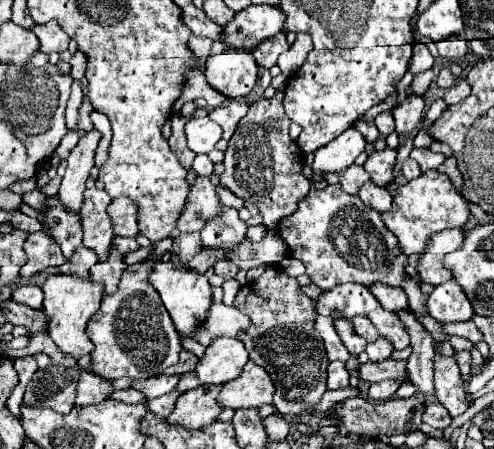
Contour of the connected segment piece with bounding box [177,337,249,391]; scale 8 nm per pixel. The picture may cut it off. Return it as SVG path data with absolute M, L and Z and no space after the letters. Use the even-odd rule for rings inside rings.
M217 337L213 345L209 345L197 361L195 371L181 375L181 381L177 385L179 391L189 391L199 385L221 385L241 375L243 365L249 361L249 353L245 351L245 345L239 339L229 337Z

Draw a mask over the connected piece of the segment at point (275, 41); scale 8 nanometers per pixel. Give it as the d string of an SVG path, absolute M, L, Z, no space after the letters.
M279 33L279 35L263 41L257 49L253 49L253 57L255 57L257 65L261 65L265 69L271 69L273 65L277 65L277 57L287 49L289 49L289 45L285 41L285 35Z

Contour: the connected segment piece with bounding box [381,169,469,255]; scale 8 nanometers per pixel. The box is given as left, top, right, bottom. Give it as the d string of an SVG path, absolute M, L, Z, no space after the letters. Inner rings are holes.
M435 169L425 171L417 179L407 181L405 185L401 185L395 191L393 201L395 201L397 209L395 211L385 211L385 213L381 213L381 217L383 217L385 227L399 239L401 249L403 249L405 255L421 253L425 249L427 239L433 233L439 233L443 229L463 227L469 219L467 201L455 191L449 177L445 177L443 173L439 173Z

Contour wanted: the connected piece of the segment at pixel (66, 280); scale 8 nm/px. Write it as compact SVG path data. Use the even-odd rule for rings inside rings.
M55 273L49 275L47 281L43 283L43 309L49 315L49 337L53 339L53 343L63 351L73 355L75 359L81 355L89 355L93 351L93 343L89 341L85 327L87 321L91 319L91 315L99 309L101 297L103 297L103 285L91 281L91 277L81 279L77 275L63 275L63 273Z

